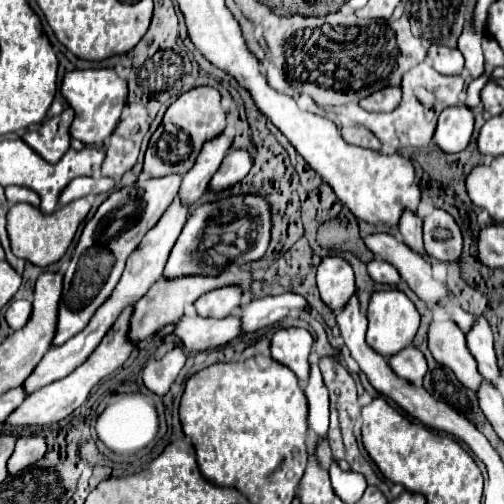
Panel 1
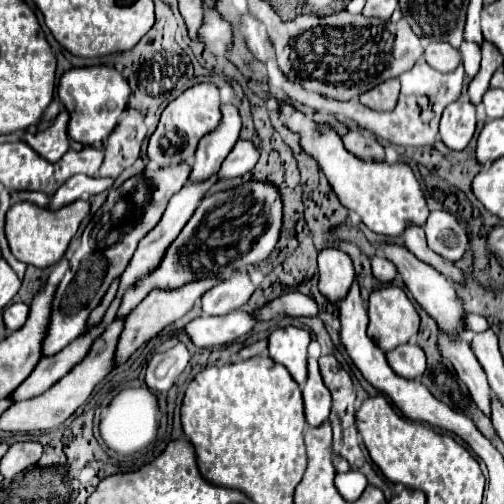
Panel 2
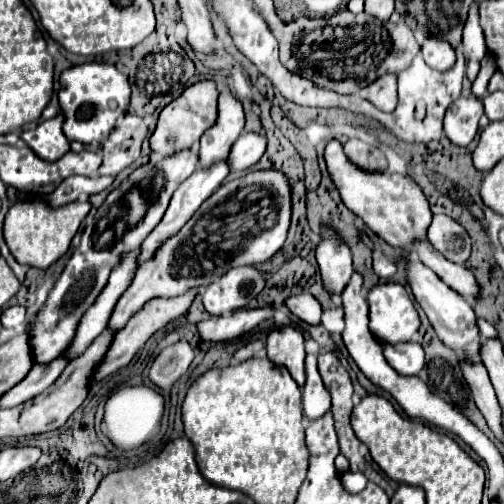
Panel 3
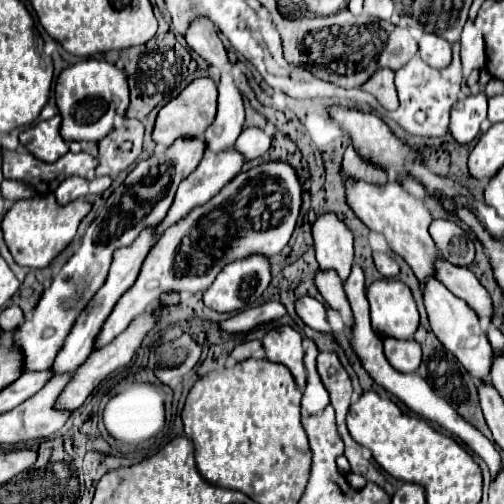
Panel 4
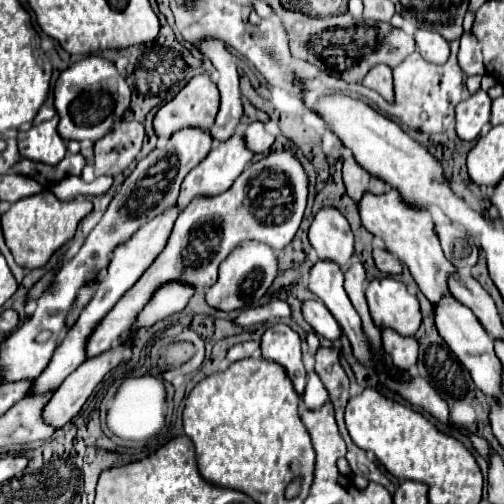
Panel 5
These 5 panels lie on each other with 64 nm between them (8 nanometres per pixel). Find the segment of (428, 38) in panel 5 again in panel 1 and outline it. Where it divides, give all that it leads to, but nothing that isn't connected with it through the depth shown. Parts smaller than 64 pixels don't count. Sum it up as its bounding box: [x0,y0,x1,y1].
[428,46,464,76]

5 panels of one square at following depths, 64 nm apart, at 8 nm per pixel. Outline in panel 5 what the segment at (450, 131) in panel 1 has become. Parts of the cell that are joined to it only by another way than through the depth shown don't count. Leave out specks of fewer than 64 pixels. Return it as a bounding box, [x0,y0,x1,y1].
[456,88,490,140]

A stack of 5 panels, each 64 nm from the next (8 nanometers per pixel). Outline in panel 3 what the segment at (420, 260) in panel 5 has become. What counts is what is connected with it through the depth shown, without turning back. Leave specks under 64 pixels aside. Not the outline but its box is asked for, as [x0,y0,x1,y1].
[324,140,432,248]

